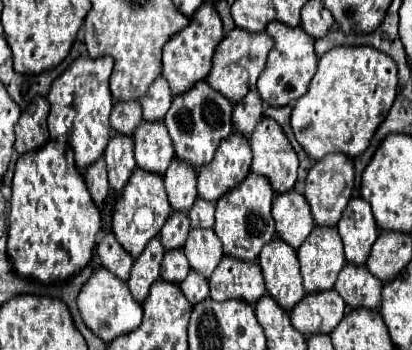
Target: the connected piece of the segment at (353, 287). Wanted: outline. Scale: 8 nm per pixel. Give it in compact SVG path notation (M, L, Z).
M345 265L333 287L349 307L377 309L381 305L383 283L365 265Z

